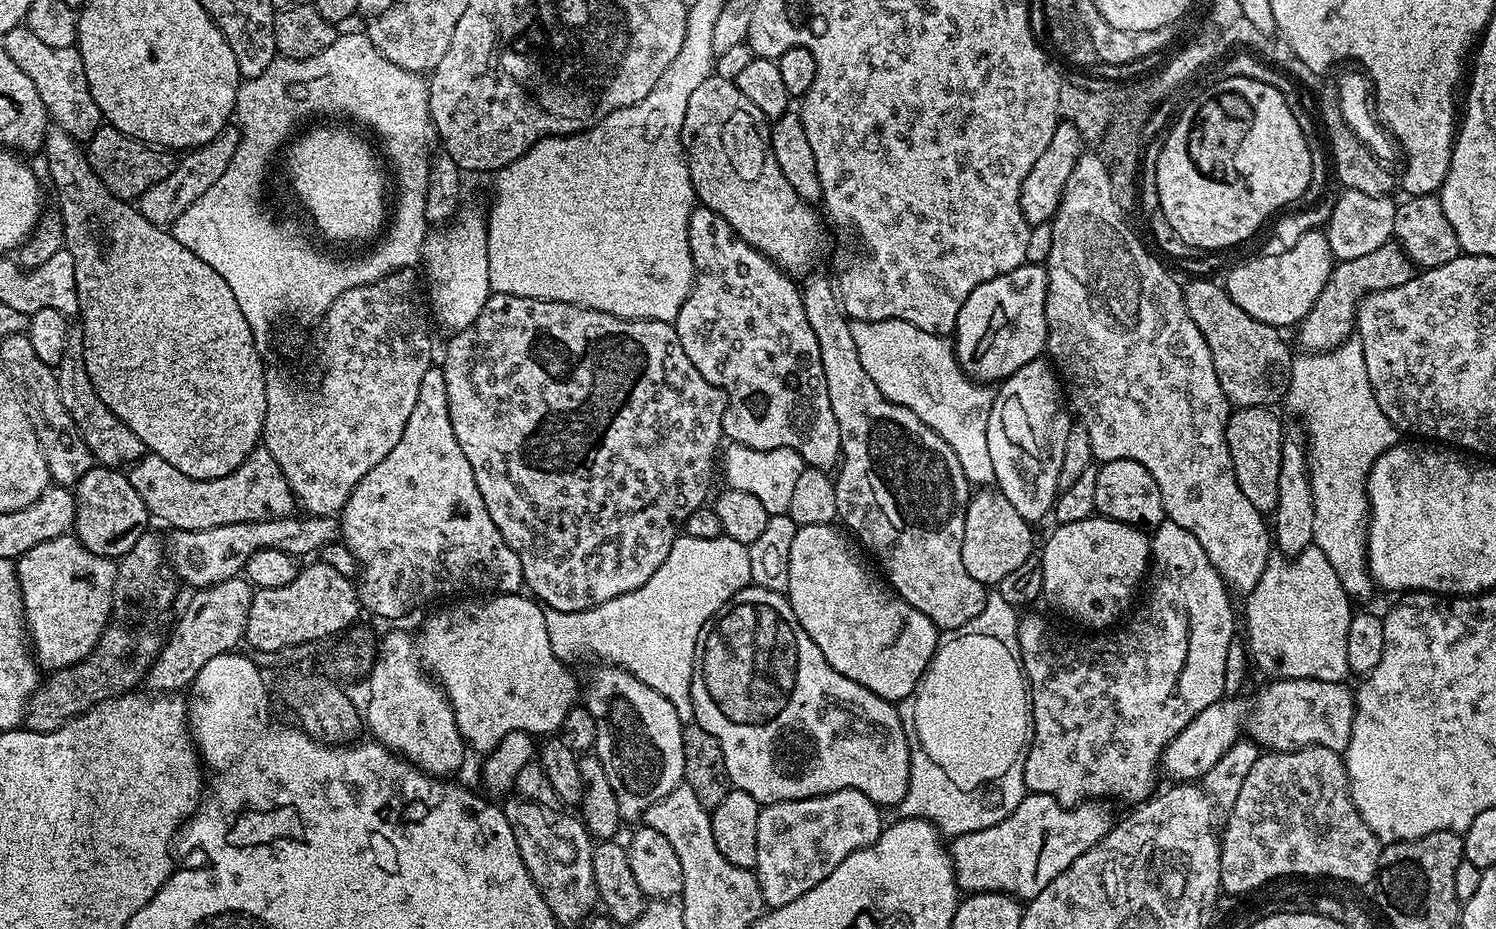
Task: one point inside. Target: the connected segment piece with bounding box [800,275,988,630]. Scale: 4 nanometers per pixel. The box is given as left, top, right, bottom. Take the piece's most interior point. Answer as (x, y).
(900, 490)

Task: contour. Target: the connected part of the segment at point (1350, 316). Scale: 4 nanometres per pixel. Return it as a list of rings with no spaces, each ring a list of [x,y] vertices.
[[[1395,242],[1378,246],[1378,250],[1370,254],[1362,254],[1362,258],[1339,261],[1333,267],[1322,294],[1318,294],[1310,314],[1306,314],[1306,318],[1298,325],[1300,340],[1308,347],[1305,349],[1328,350],[1345,338],[1351,337],[1360,301],[1370,292],[1381,292],[1402,282],[1410,282],[1412,275],[1414,275],[1412,259]]]

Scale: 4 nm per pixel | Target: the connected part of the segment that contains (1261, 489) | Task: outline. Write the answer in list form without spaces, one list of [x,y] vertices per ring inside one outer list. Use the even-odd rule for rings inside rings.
[[[1236,408],[1228,417],[1228,425],[1226,426],[1226,442],[1230,450],[1230,458],[1234,466],[1234,478],[1238,482],[1238,486],[1242,486],[1242,494],[1246,494],[1246,499],[1252,503],[1254,510],[1271,514],[1275,512],[1278,506],[1278,474],[1282,470],[1282,442],[1284,441],[1285,425],[1280,425],[1280,420],[1275,416],[1272,408]]]

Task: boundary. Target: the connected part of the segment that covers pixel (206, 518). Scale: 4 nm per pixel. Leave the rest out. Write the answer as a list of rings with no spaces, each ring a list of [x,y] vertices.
[[[257,446],[255,450],[226,478],[199,480],[174,470],[170,462],[161,456],[145,454],[127,469],[130,486],[138,493],[138,498],[146,502],[149,517],[161,520],[172,530],[210,530],[214,526],[227,524],[257,524],[267,520],[277,520],[293,515],[298,501],[292,493],[286,474],[274,462],[270,450]]]

